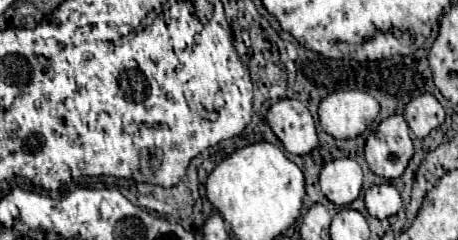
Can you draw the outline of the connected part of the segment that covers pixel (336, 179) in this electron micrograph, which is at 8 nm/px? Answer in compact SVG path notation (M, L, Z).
M337 158L323 166L319 184L323 194L335 206L347 206L359 198L363 186L363 170L351 158Z

